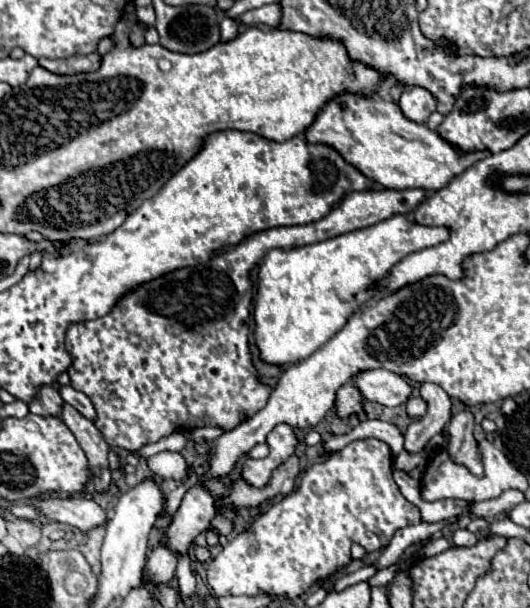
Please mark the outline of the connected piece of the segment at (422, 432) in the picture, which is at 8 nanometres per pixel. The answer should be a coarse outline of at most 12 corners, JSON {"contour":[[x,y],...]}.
{"contour":[[422,383],[428,413],[404,435],[404,449],[422,451],[442,433],[452,415],[452,399],[442,387]]}

